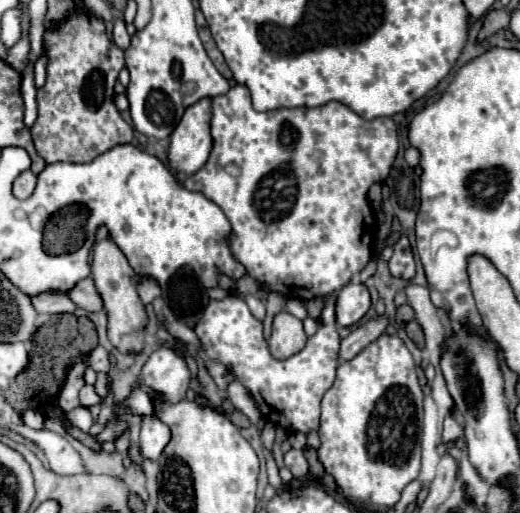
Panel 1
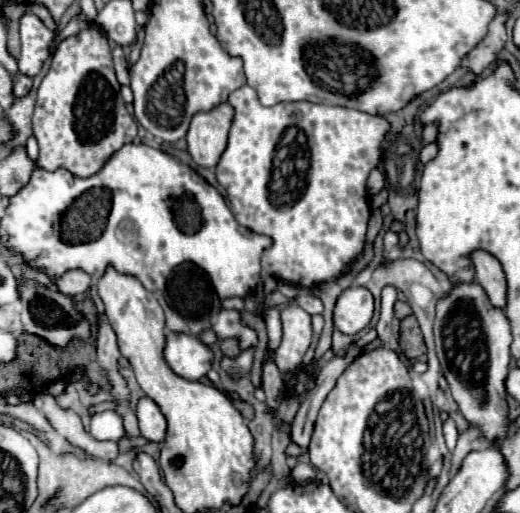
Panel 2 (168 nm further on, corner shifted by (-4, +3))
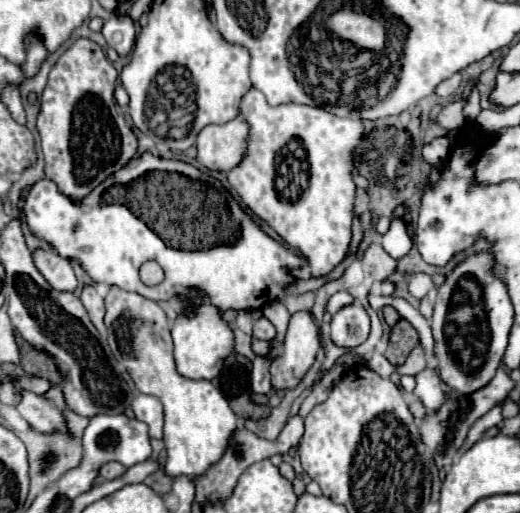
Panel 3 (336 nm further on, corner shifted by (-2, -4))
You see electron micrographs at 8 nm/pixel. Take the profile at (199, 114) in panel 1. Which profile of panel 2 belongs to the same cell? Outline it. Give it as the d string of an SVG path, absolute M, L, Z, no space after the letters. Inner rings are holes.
M219 104L209 112L199 112L187 132L189 154L199 166L215 168L227 146L229 126L233 122L233 106Z

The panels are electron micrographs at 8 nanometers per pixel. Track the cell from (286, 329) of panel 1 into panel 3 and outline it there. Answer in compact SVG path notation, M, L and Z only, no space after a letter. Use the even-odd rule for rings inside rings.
M309 313L291 315L287 337L281 355L271 363L273 389L293 389L307 369L313 365L319 351L319 331Z

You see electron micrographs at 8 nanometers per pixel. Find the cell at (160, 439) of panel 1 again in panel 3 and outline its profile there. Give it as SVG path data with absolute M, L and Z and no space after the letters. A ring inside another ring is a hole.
M137 395L133 399L135 417L149 425L149 437L161 439L163 437L163 405L157 397L151 395Z

